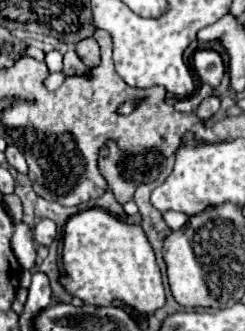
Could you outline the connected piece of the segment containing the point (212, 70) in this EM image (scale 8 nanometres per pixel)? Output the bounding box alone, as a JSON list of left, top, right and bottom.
[192,48,226,88]

